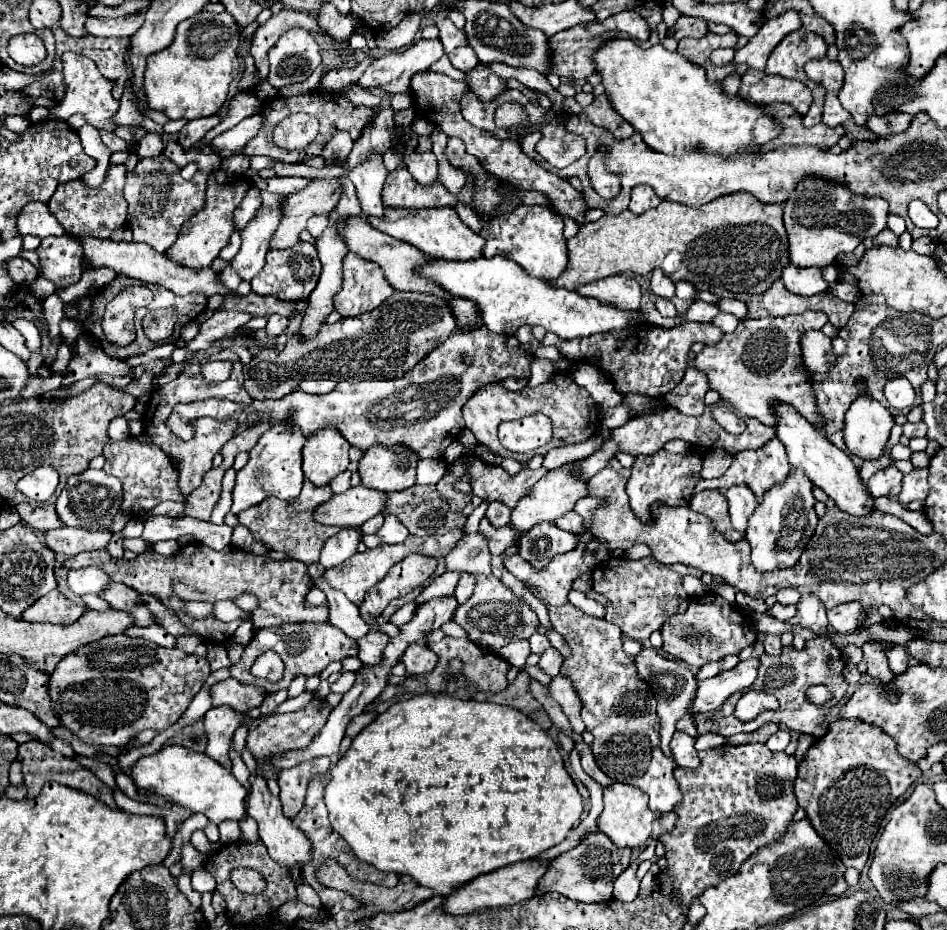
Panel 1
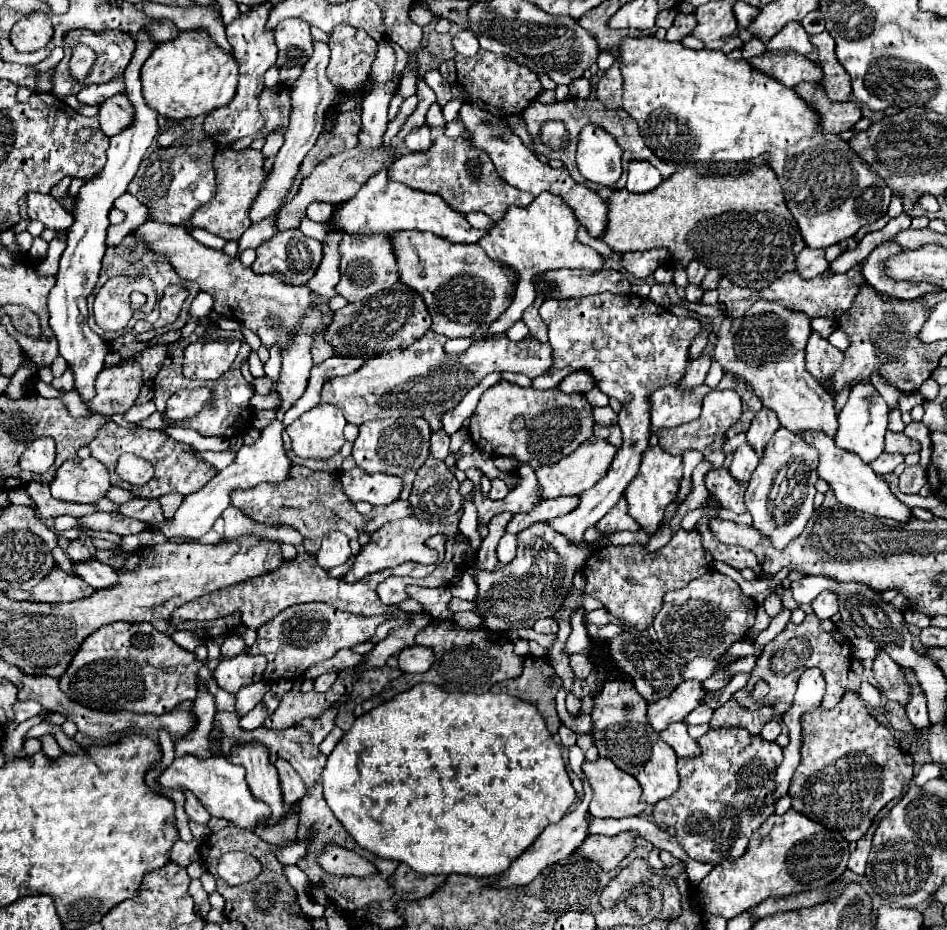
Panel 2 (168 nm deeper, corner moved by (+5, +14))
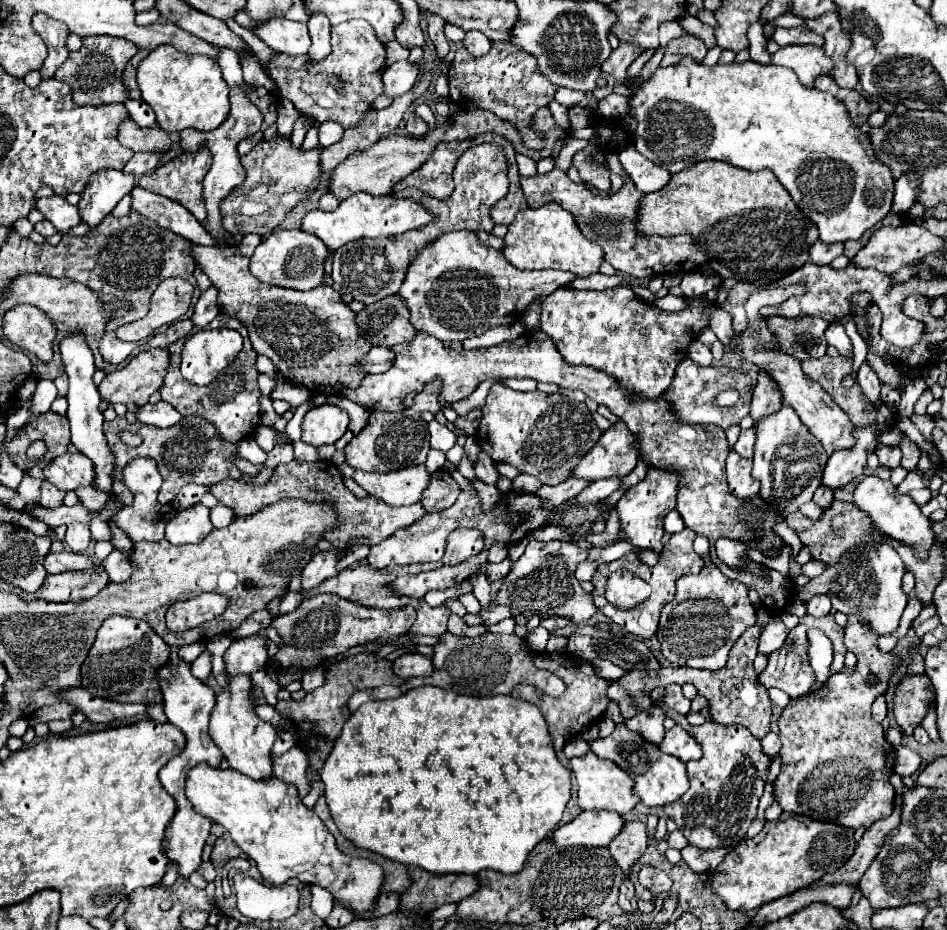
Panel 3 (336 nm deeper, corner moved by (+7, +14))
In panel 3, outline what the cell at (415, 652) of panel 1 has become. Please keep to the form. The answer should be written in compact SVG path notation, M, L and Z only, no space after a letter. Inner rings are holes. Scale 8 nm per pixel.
M404 654L394 660L394 674L402 680L418 678L418 676L430 676L434 672L432 660L422 654Z

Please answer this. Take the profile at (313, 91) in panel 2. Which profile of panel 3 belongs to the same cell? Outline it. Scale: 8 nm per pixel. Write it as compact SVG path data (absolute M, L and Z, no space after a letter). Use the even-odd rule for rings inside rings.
M310 14L308 30L312 36L312 46L308 56L312 62L322 60L330 52L330 20L326 14Z

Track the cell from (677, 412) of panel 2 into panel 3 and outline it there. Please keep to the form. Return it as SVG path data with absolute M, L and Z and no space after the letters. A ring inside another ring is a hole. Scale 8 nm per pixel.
M684 358L678 368L676 376L672 380L670 390L666 390L666 398L674 408L674 414L680 418L680 422L688 424L718 424L724 430L732 424L740 424L740 420L750 412L750 400L752 400L752 386L756 386L756 372L742 372L742 370L730 370L724 366L696 366L690 358ZM728 388L738 390L740 400L730 408L720 408L716 404L716 396Z

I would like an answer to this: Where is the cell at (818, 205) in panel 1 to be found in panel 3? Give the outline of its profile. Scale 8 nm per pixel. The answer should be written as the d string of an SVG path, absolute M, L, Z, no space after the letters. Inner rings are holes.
M682 58L680 64L676 64L676 66L658 68L656 74L646 84L638 86L636 92L634 92L634 96L630 98L630 106L632 106L630 114L638 120L638 130L634 134L634 144L636 144L636 150L642 156L646 156L648 160L652 160L658 166L664 166L670 174L676 174L676 172L684 170L686 166L692 166L692 164L702 162L702 160L722 160L722 162L728 162L728 164L732 164L736 168L750 170L750 172L768 168L782 182L782 186L790 192L792 200L802 208L802 212L808 214L808 218L812 218L812 222L816 222L816 226L820 230L820 240L824 240L824 242L832 244L832 242L860 240L866 230L870 230L872 226L876 226L892 210L894 178L892 178L890 168L876 158L876 152L872 148L872 142L870 142L868 134L862 132L852 122L850 112L848 112L848 108L846 108L844 102L840 102L838 98L834 98L830 92L820 92L820 90L802 86L800 80L798 80L798 76L792 70L788 70L788 68L782 68L782 66L762 66L762 64L752 62L752 60L748 60L744 64L736 64L734 62L734 64L726 64L726 66L720 66L720 64L716 64L716 66L704 66L704 64L694 62L692 58Z

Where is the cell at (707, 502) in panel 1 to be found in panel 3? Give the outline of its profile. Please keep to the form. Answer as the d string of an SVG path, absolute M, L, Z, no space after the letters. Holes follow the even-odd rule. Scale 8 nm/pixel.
M732 450L726 460L726 476L728 476L728 486L730 486L732 494L736 494L740 498L758 494L760 482L756 478L752 478L750 470L752 470L752 460L740 458L740 454Z

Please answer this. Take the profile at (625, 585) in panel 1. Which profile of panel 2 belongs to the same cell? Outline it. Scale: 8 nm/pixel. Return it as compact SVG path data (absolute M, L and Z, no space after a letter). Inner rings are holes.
M680 530L664 548L656 552L648 552L640 544L606 546L594 550L584 564L584 592L600 600L604 608L622 624L634 626L636 630L646 630L654 616L660 612L664 594L686 586L690 580L700 578L704 572L708 572L708 562L704 558L698 530Z

